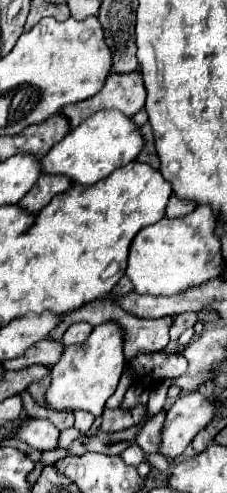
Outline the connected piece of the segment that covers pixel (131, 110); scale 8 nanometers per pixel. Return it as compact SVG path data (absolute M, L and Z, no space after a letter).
M139 71L111 73L107 77L107 85L95 97L71 103L61 111L69 117L71 129L75 129L79 123L83 123L87 117L91 117L101 109L117 109L127 117L133 117L145 107L145 97L147 93Z

